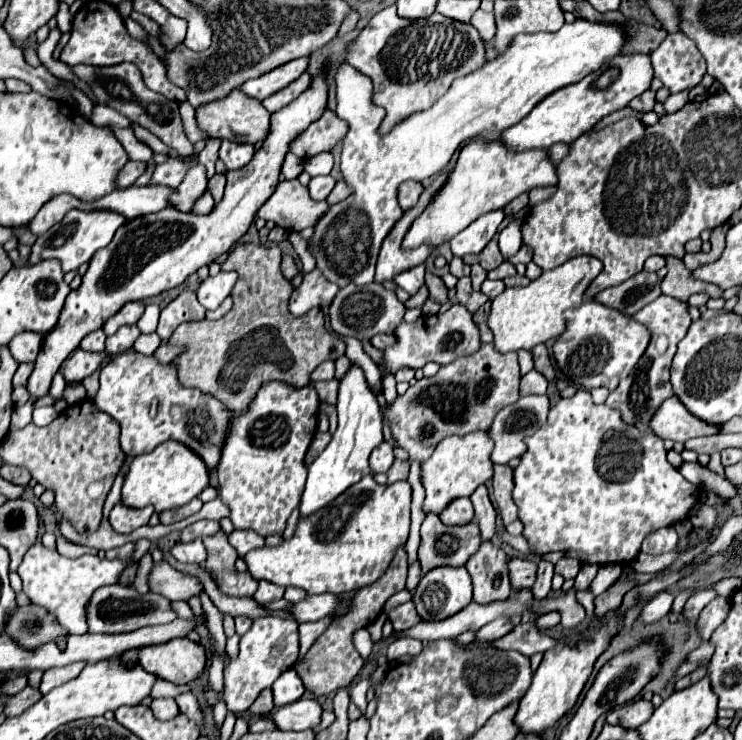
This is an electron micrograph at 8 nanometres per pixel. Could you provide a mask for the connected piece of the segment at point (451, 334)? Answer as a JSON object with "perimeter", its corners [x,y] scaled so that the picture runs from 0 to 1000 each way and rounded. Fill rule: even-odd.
{"perimeter":[[[612,411],[606,419],[601,419],[598,424],[588,424],[588,427],[571,427],[558,438],[542,435],[534,443],[534,457],[536,465],[528,470],[520,470],[520,492],[526,503],[534,503],[539,495],[550,495],[550,497],[569,497],[574,489],[590,489],[590,492],[606,492],[623,481],[639,478],[644,476],[644,470],[650,468],[647,462],[647,446],[636,432],[636,424],[623,414],[623,411]]]}

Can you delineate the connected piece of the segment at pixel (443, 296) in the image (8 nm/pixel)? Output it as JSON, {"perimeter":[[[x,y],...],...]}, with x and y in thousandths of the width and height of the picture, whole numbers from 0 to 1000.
{"perimeter":[[[574,370],[574,386],[580,389],[580,405],[590,408],[590,411],[601,411],[604,408],[604,389],[598,386],[596,376],[590,376],[588,370]]]}

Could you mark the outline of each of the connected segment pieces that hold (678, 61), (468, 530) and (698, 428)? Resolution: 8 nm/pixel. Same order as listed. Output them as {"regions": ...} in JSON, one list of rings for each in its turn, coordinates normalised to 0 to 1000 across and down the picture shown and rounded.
{"regions":[[[[919,43],[898,49],[892,62],[879,73],[879,89],[881,103],[903,122],[903,127],[935,119],[951,97],[949,76]]],[[[577,695],[569,705],[566,724],[563,757],[569,773],[588,765],[625,765],[647,738],[647,714],[642,703],[623,711],[601,711],[588,695]]],[[[911,535],[900,538],[900,543],[895,543],[895,549],[889,549],[889,554],[884,557],[884,565],[879,565],[876,576],[892,595],[906,595],[906,597],[925,597],[925,595],[941,592],[941,589],[970,586],[970,576],[954,573],[954,570],[938,565],[933,557],[925,554],[925,549]]]]}

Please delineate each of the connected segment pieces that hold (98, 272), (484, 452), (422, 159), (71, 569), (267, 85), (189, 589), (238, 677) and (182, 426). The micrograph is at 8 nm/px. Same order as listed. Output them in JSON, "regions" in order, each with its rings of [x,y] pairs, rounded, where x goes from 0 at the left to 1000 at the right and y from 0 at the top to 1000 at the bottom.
{"regions":[[[[429,103],[420,108],[420,116],[404,127],[404,132],[369,151],[361,186],[345,203],[334,224],[307,232],[305,259],[299,270],[288,276],[283,289],[267,292],[237,281],[224,281],[213,289],[197,289],[194,295],[181,295],[178,300],[173,297],[162,305],[151,327],[124,346],[121,362],[111,373],[111,384],[92,397],[75,441],[65,449],[65,454],[59,454],[46,503],[35,522],[40,535],[62,535],[73,505],[81,500],[94,476],[105,470],[108,459],[129,443],[137,443],[137,438],[170,408],[205,403],[221,392],[243,386],[270,359],[280,359],[294,346],[305,343],[315,327],[334,314],[345,284],[361,270],[361,265],[367,265],[367,257],[372,254],[377,227],[388,205],[388,192],[394,192],[404,176],[412,176],[437,151],[439,132],[439,114]]],[[[642,581],[628,589],[604,589],[598,592],[585,614],[569,624],[569,654],[574,659],[574,676],[571,689],[593,695],[598,684],[609,673],[633,670],[647,654],[652,654],[666,641],[666,627],[660,622],[660,614],[666,608],[666,595],[660,592],[658,581]]],[[[776,24],[752,43],[698,46],[679,73],[652,86],[652,92],[615,105],[609,119],[582,146],[555,154],[555,159],[539,165],[520,186],[507,178],[520,149],[501,138],[501,108],[461,84],[450,100],[453,154],[469,165],[469,181],[461,189],[461,238],[474,254],[474,262],[442,278],[423,303],[415,338],[426,351],[426,362],[458,389],[469,384],[499,384],[512,332],[544,289],[536,276],[536,251],[542,246],[569,246],[593,232],[615,200],[631,186],[671,186],[677,176],[701,165],[741,124],[784,108],[827,76],[836,76],[844,57],[846,38],[841,32],[795,30],[790,24]]],[[[51,730],[32,751],[24,776],[32,789],[32,803],[51,819],[59,819],[70,830],[75,830],[75,838],[92,851],[94,857],[111,858],[119,853],[113,841],[113,819],[119,816],[119,808],[124,800],[135,792],[154,789],[167,770],[164,757],[143,757],[132,751],[108,751],[102,757],[81,751],[75,743],[59,741],[59,735]]],[[[402,78],[402,81],[394,81],[394,84],[385,84],[358,100],[353,100],[350,105],[345,108],[334,108],[323,116],[323,122],[337,130],[337,132],[345,132],[345,135],[356,135],[361,130],[367,130],[369,124],[385,119],[391,111],[396,111],[415,89],[415,78]]],[[[216,757],[205,765],[199,776],[199,792],[205,800],[213,800],[226,811],[253,811],[272,797],[267,781],[240,773],[226,762],[226,757]]],[[[373,832],[345,835],[340,849],[323,865],[321,889],[310,889],[310,897],[302,903],[302,946],[307,959],[318,965],[334,959],[356,930],[367,927],[369,919],[383,905],[396,900],[399,889],[402,889],[402,841]]],[[[178,473],[159,478],[135,500],[135,527],[127,543],[135,554],[162,570],[162,600],[173,616],[197,614],[208,605],[208,597],[232,592],[264,608],[283,632],[288,632],[291,619],[296,619],[296,592],[302,592],[299,557],[305,549],[283,532],[243,522],[232,492],[218,495],[210,484]]]]}

